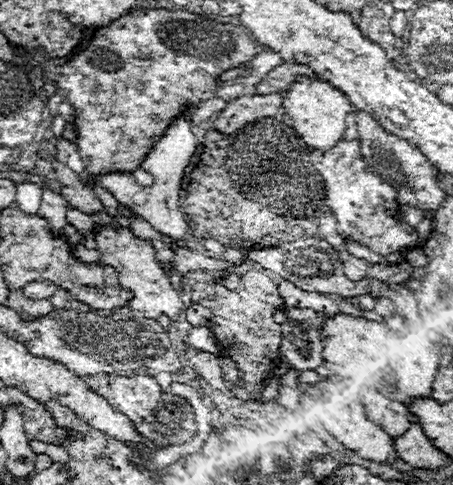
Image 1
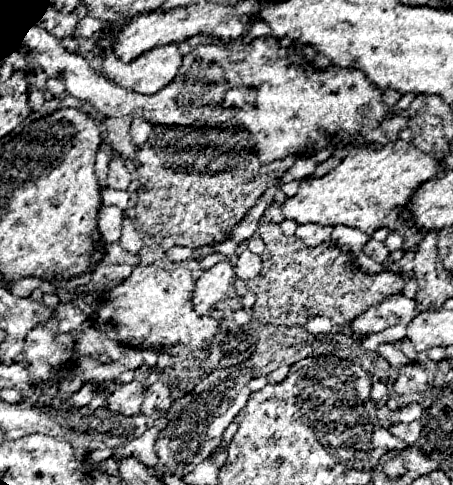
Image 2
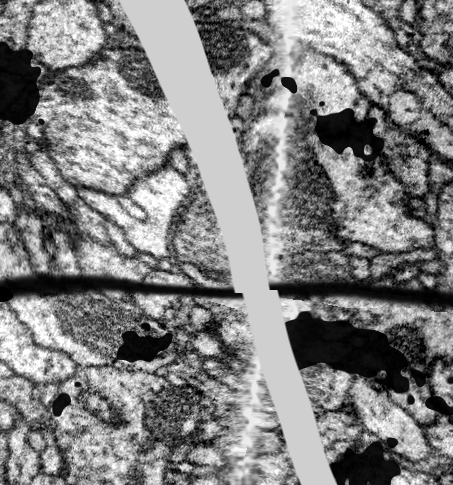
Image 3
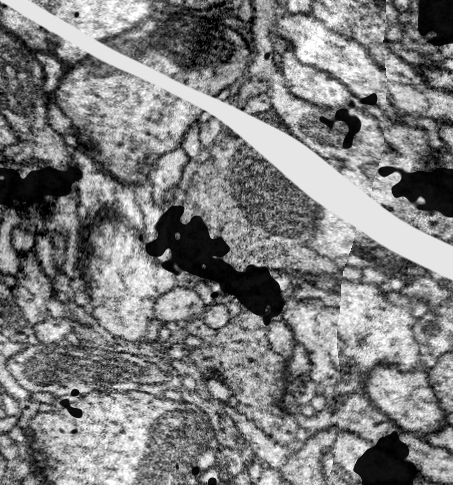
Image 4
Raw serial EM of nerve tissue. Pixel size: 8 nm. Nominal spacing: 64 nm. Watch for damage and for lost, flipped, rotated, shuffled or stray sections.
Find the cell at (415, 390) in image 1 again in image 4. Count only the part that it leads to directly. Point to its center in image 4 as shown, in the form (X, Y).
(351, 321)

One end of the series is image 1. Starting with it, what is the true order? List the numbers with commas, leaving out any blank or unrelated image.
1, 3, 4, 2

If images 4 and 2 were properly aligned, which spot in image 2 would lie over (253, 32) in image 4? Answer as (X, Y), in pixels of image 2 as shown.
(75, 89)

